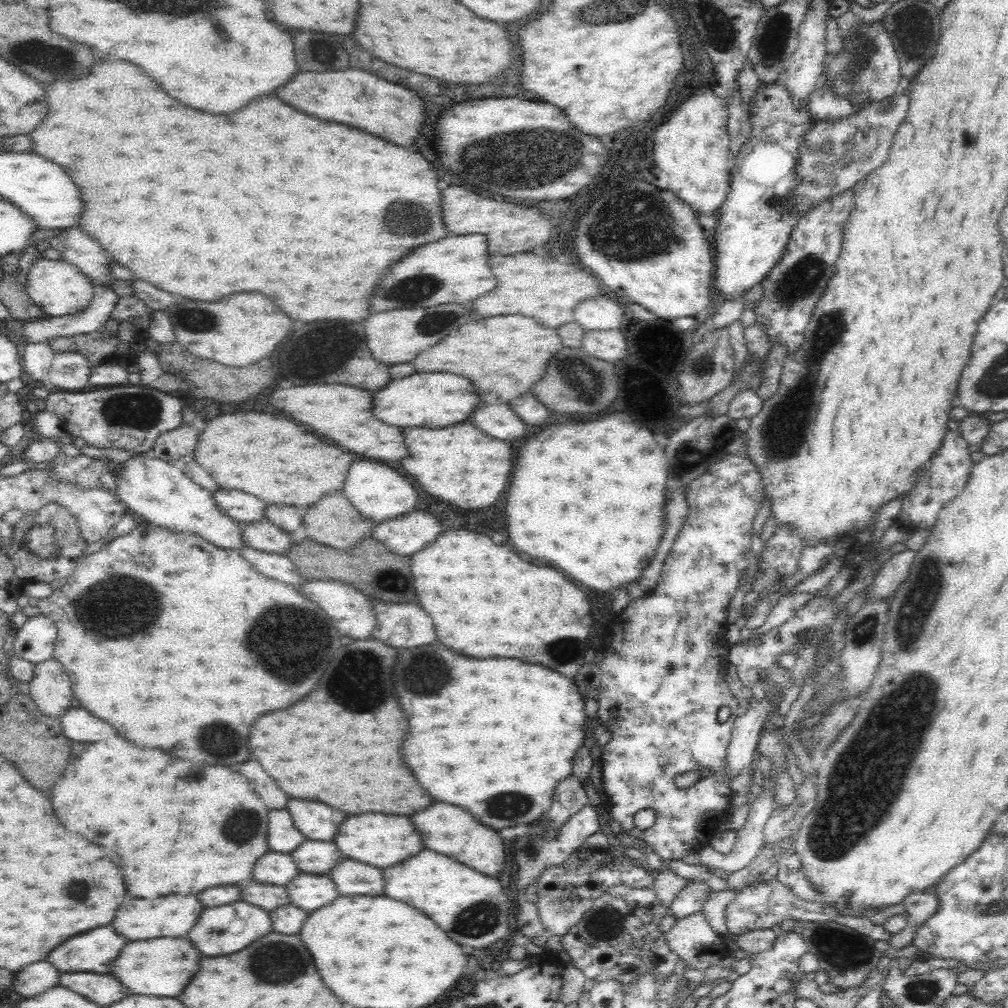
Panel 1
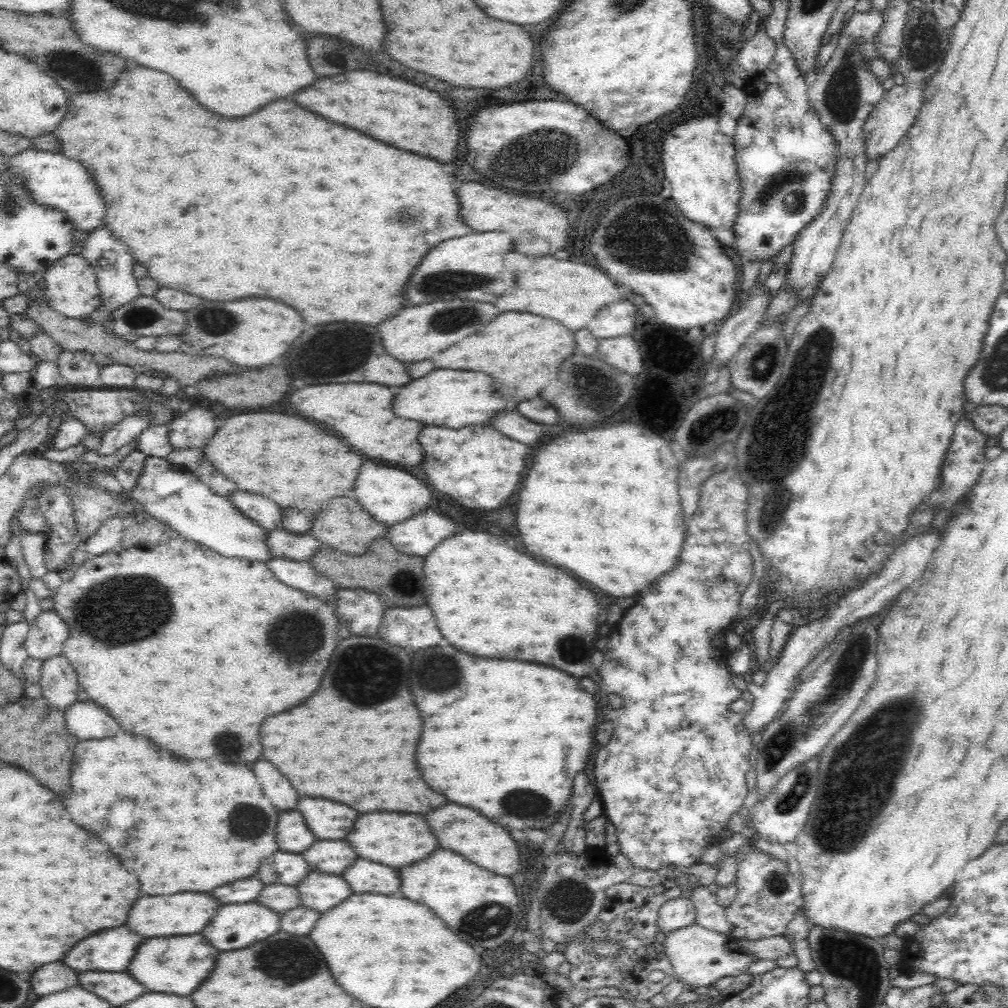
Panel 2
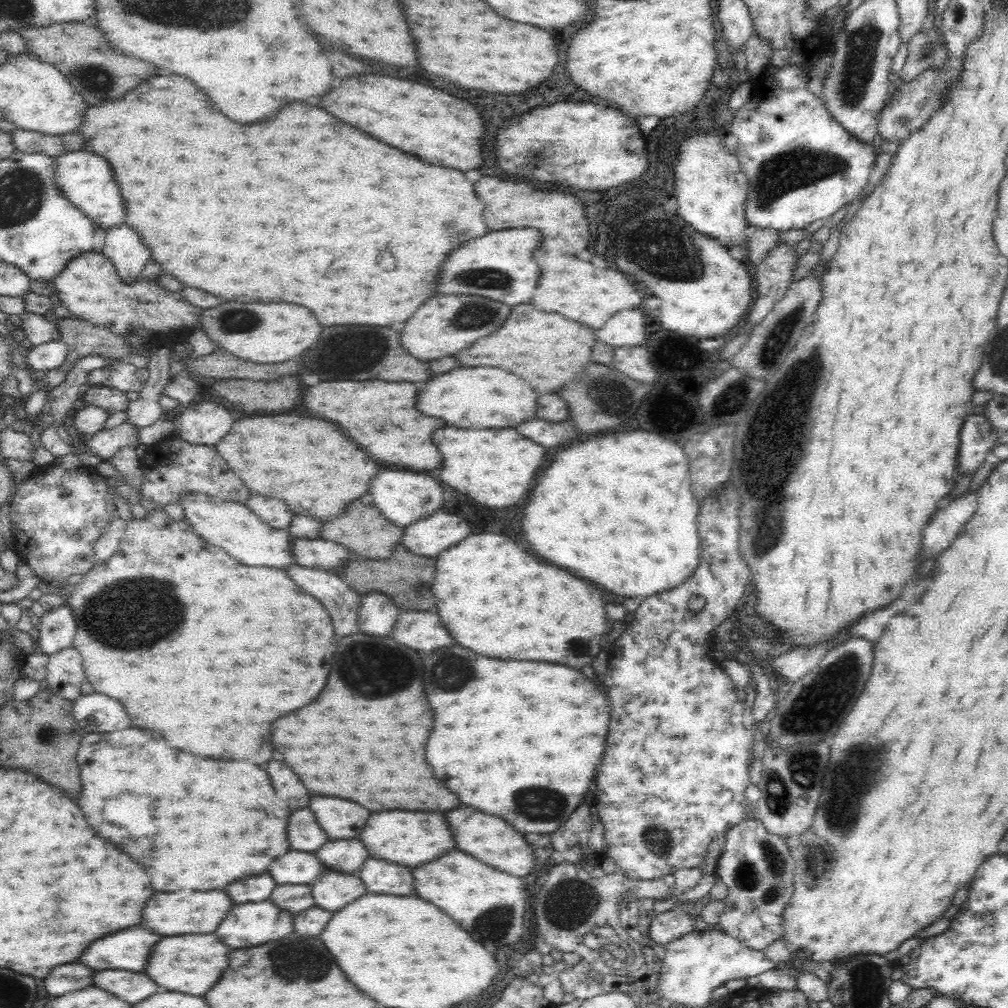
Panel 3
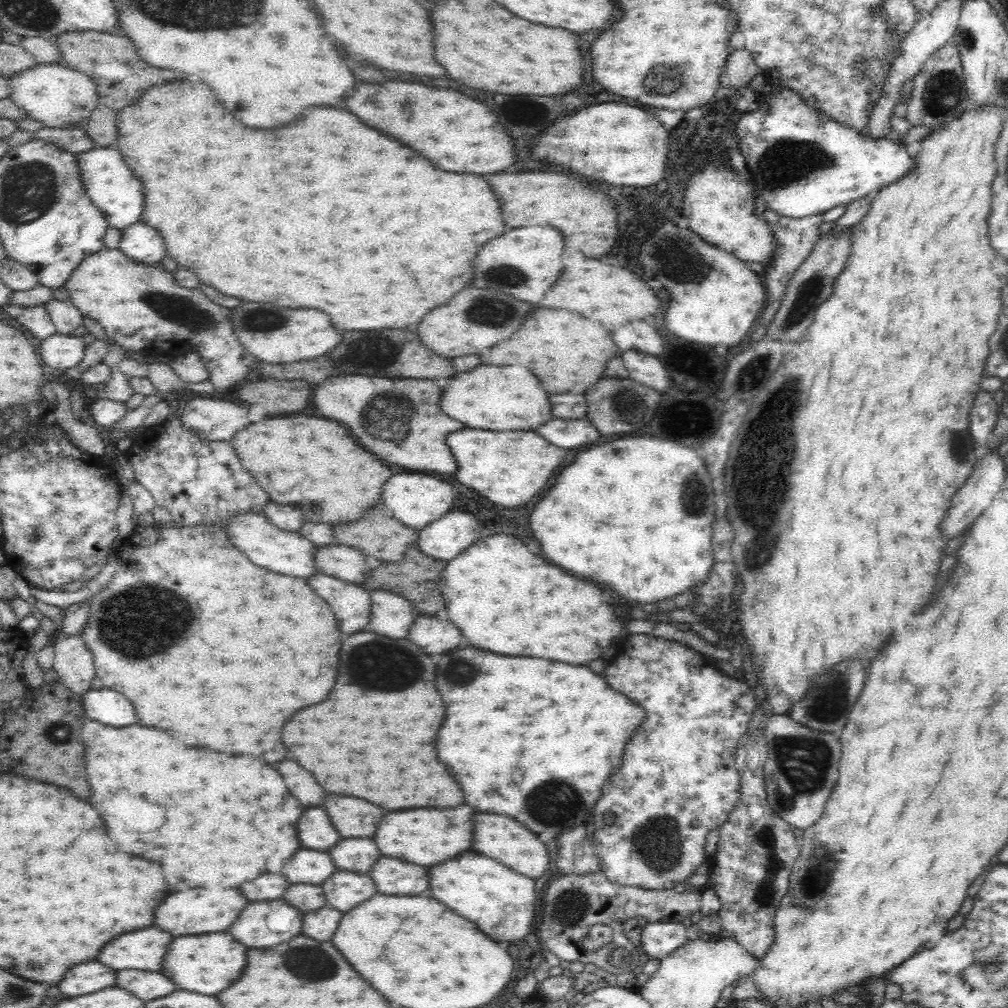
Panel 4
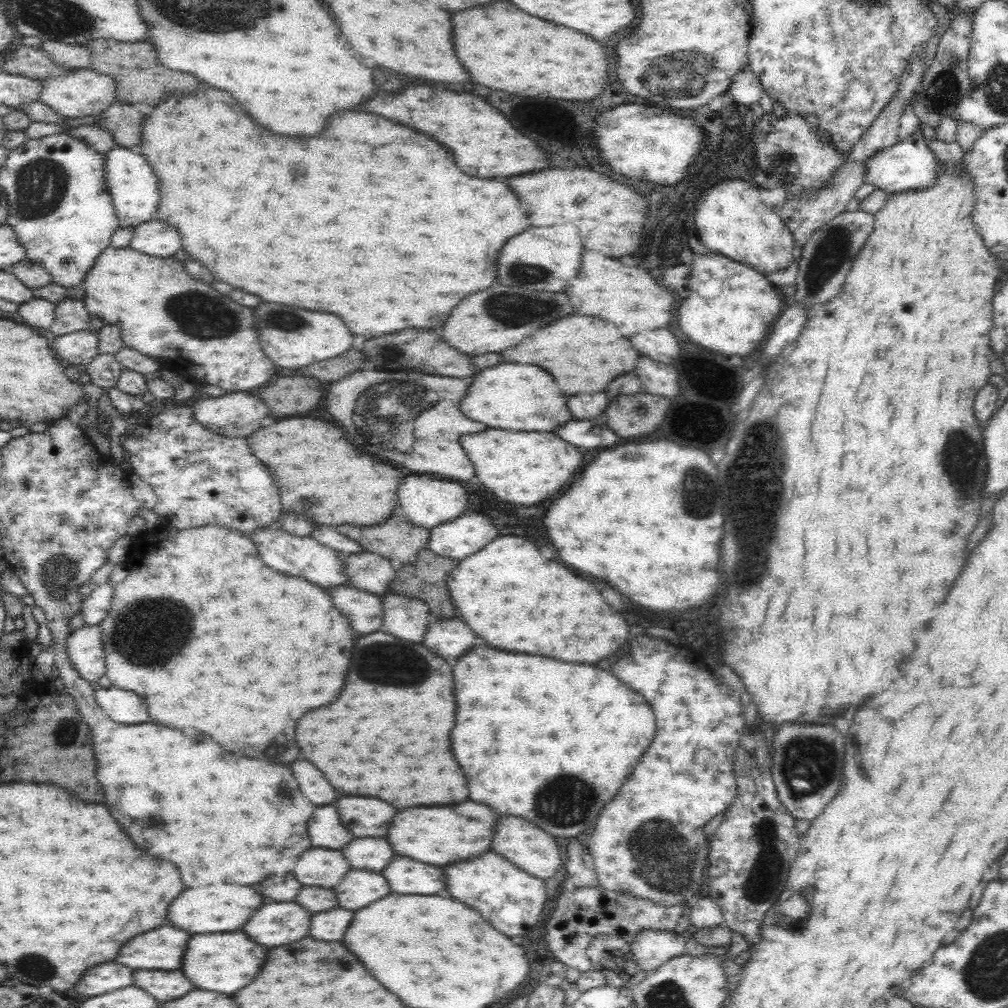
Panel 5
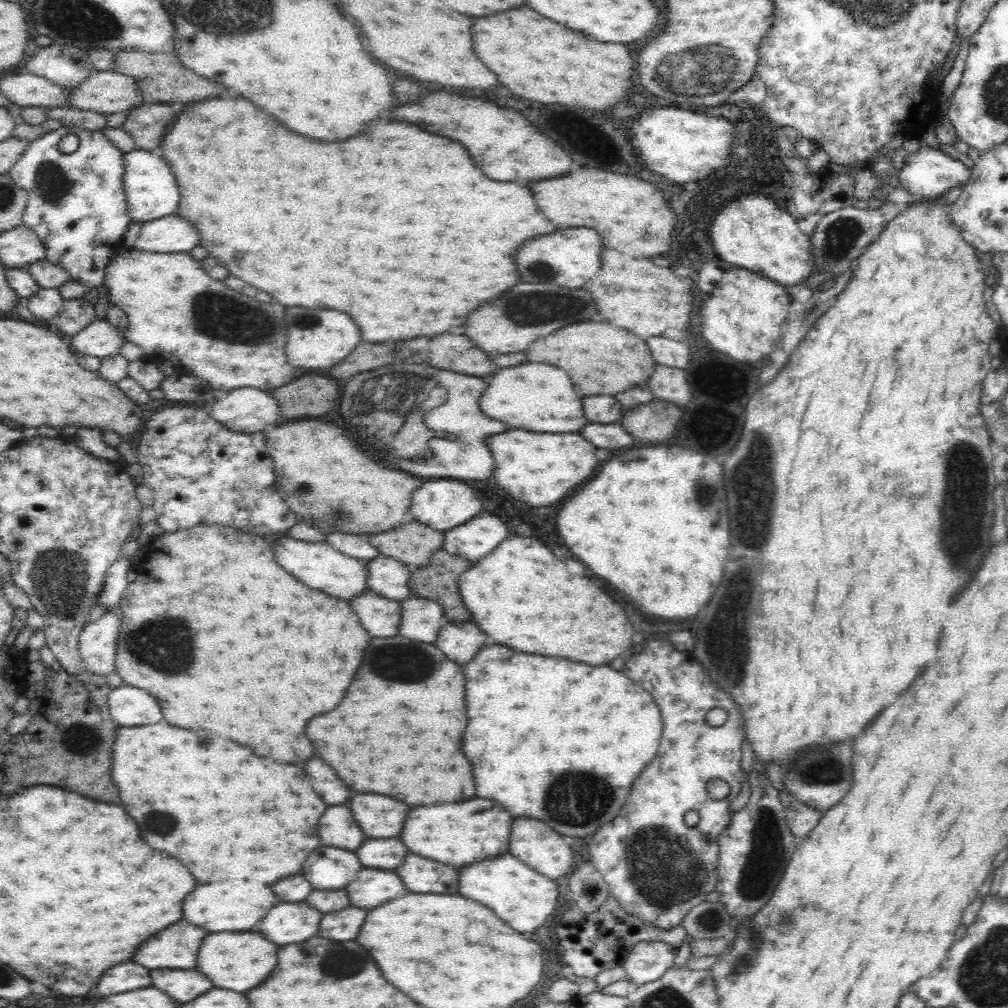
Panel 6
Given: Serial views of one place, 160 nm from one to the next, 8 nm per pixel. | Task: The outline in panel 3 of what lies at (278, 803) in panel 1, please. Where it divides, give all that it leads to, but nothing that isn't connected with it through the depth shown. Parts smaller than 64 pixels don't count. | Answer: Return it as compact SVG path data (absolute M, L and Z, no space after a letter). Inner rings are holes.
M270 760L268 766L266 766L266 772L270 776L270 782L274 786L276 796L282 798L292 810L298 810L298 808L306 808L308 806L310 794L300 784L300 780L296 778L296 774L288 766L284 766L282 762Z

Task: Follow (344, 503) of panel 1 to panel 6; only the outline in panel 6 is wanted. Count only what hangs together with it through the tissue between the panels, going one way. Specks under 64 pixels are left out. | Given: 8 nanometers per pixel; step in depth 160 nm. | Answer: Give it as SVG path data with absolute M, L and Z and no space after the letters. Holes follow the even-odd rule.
M407 519L394 529L366 535L378 554L398 559L406 565L422 567L428 563L434 550L442 548L444 531L434 530L420 522Z

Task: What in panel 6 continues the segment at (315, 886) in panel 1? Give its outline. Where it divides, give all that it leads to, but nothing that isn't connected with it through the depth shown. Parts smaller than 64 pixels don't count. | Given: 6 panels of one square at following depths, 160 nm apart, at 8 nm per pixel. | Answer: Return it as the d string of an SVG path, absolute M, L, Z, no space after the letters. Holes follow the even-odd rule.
M362 868L358 876L345 886L349 905L356 908L376 908L400 894L408 894L394 871Z

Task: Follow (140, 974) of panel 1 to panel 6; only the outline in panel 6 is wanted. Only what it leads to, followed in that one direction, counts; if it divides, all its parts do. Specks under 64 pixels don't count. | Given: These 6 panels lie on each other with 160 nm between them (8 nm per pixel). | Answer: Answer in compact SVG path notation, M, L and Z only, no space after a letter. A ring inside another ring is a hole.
M222 932L222 934L208 934L198 950L196 968L206 974L206 978L216 988L226 988L234 992L246 992L254 986L262 984L270 970L276 966L276 954L278 946L262 938L254 932Z

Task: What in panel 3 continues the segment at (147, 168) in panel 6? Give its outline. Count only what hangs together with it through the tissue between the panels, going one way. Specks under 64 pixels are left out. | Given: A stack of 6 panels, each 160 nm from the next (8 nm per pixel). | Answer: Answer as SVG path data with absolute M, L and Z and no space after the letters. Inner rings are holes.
M70 151L52 157L52 161L54 161L54 172L52 172L54 188L58 187L58 191L74 207L80 209L84 216L90 218L96 226L102 229L124 223L126 210L122 206L122 198L120 198L116 181L112 178L112 170L104 158L90 154L90 152Z

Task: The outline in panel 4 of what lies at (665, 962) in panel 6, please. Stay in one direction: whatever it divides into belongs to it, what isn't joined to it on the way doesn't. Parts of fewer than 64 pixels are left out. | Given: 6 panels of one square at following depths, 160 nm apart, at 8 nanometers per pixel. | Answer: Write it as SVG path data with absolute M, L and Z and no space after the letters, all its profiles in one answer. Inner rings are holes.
M653 922L644 927L640 943L650 959L664 959L688 940L687 922Z

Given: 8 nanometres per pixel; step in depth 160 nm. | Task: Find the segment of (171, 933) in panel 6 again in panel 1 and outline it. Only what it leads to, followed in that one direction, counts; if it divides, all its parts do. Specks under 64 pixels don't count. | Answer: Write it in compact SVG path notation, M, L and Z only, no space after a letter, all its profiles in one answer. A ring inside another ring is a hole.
M102 926L78 934L48 954L48 962L62 972L96 972L108 974L110 962L126 940L114 934L112 926Z

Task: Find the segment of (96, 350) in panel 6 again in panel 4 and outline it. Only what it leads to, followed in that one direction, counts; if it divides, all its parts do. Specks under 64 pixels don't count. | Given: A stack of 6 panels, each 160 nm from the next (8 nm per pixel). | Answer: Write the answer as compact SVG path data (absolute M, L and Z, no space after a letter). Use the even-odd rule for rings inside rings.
M56 333L41 340L39 347L42 364L58 371L74 368L85 352L84 341L80 337Z

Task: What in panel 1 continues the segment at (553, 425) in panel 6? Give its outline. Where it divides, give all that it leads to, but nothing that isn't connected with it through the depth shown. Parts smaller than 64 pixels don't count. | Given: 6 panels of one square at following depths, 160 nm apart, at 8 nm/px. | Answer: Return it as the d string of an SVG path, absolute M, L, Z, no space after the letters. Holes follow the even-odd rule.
M412 374L402 380L394 380L386 384L372 402L372 410L378 420L386 422L388 426L430 426L430 428L446 428L466 420L470 412L478 404L478 394L474 386L462 376L454 374Z

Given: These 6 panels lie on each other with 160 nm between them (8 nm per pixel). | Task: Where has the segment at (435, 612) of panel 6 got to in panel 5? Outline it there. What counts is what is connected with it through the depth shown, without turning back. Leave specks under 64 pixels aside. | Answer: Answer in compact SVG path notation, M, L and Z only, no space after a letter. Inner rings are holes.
M392 592L380 595L380 601L382 601L382 624L379 630L402 640L422 642L426 626L433 619L426 603L416 597L405 597Z

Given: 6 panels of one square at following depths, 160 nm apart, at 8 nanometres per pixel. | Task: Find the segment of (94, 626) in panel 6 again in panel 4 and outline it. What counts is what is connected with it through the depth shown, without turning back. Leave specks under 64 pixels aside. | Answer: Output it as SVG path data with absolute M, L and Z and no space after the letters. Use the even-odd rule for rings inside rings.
M82 635L59 638L53 646L52 668L68 694L82 696L89 691L95 677L92 653L86 649Z

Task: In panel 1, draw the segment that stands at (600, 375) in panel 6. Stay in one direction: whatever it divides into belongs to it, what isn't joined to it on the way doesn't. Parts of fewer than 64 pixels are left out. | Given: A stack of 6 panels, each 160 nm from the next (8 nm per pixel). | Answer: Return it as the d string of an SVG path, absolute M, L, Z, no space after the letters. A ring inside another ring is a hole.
M498 316L482 318L452 330L450 336L424 352L424 360L422 354L418 354L410 365L416 372L450 372L466 376L476 386L482 402L504 404L530 392L534 382L542 378L546 360L550 360L560 348L562 342L556 330L542 328L534 320L522 316Z

